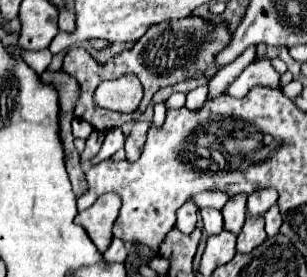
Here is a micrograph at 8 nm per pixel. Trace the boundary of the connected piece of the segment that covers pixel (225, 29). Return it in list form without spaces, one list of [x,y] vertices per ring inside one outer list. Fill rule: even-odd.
[[[187,16],[183,20],[167,20],[167,22],[153,24],[145,32],[145,36],[139,42],[135,42],[133,48],[123,50],[121,54],[109,58],[105,64],[99,64],[93,58],[93,54],[85,48],[71,48],[65,56],[63,70],[69,72],[71,76],[75,76],[79,80],[79,86],[81,86],[81,96],[79,96],[77,106],[75,106],[75,116],[81,118],[81,120],[87,120],[95,130],[109,130],[109,128],[121,126],[129,120],[137,120],[145,112],[147,104],[151,102],[153,94],[159,88],[173,86],[177,82],[189,80],[189,78],[211,78],[211,76],[215,76],[217,70],[219,70],[219,66],[215,64],[215,58],[231,42],[231,38],[233,38],[233,32],[229,28],[229,22],[225,22],[225,20],[213,22],[213,20],[207,20],[207,18],[201,18],[201,16]],[[129,72],[135,74],[143,84],[145,94],[143,94],[141,106],[131,114],[99,108],[93,100],[97,86],[103,80],[119,78],[119,76],[129,74]]]

